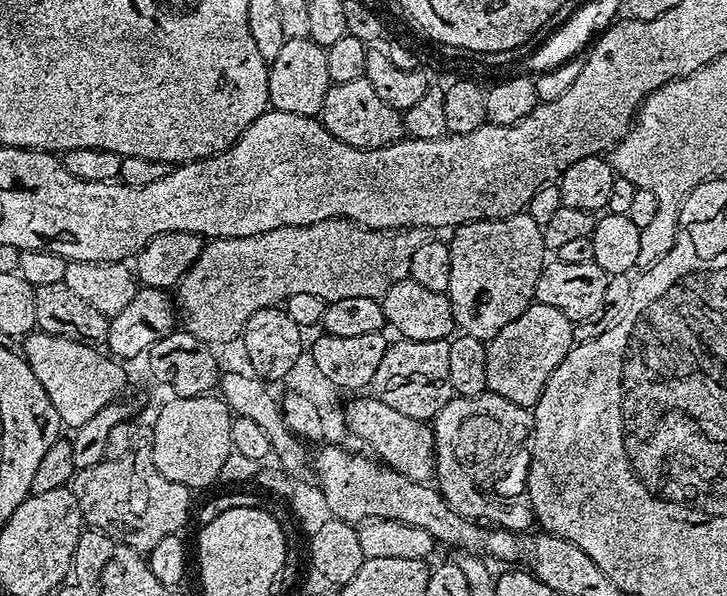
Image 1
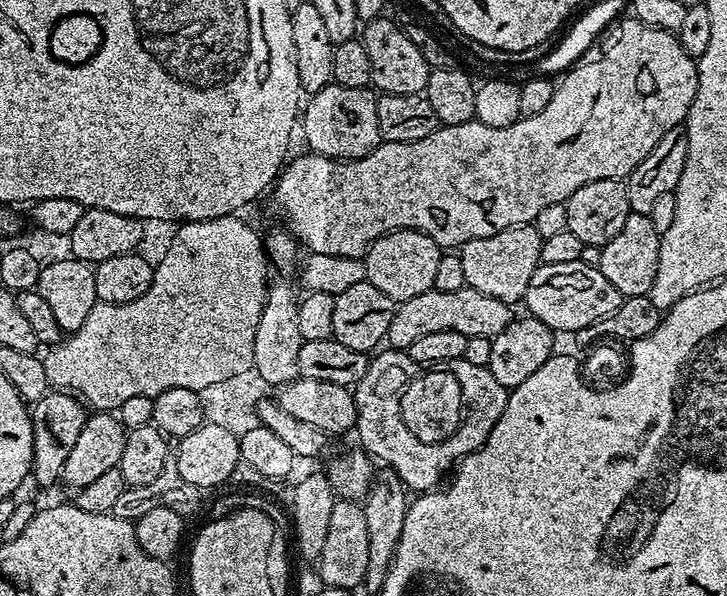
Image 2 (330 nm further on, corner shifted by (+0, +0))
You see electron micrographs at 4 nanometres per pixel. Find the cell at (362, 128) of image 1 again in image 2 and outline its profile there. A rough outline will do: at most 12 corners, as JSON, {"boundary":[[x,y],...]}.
{"boundary":[[327,84],[303,105],[317,156],[357,160],[381,143],[375,91]]}

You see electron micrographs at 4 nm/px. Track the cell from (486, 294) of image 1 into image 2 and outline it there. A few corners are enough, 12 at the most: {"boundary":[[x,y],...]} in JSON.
{"boundary":[[532,224],[459,249],[467,287],[509,306],[540,267]]}

